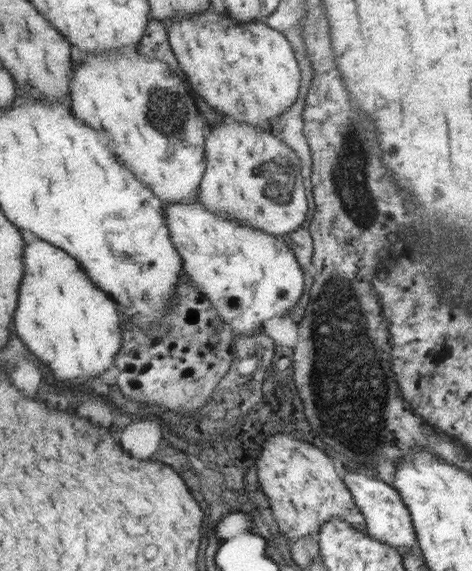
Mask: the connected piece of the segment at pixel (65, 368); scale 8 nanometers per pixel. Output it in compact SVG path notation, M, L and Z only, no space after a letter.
M36 240L26 246L26 277L22 282L22 303L18 307L16 329L18 337L26 343L42 361L46 361L60 379L90 379L106 373L116 366L118 352L124 344L124 317L118 302L90 278L82 262L70 252L50 243L50 240Z

